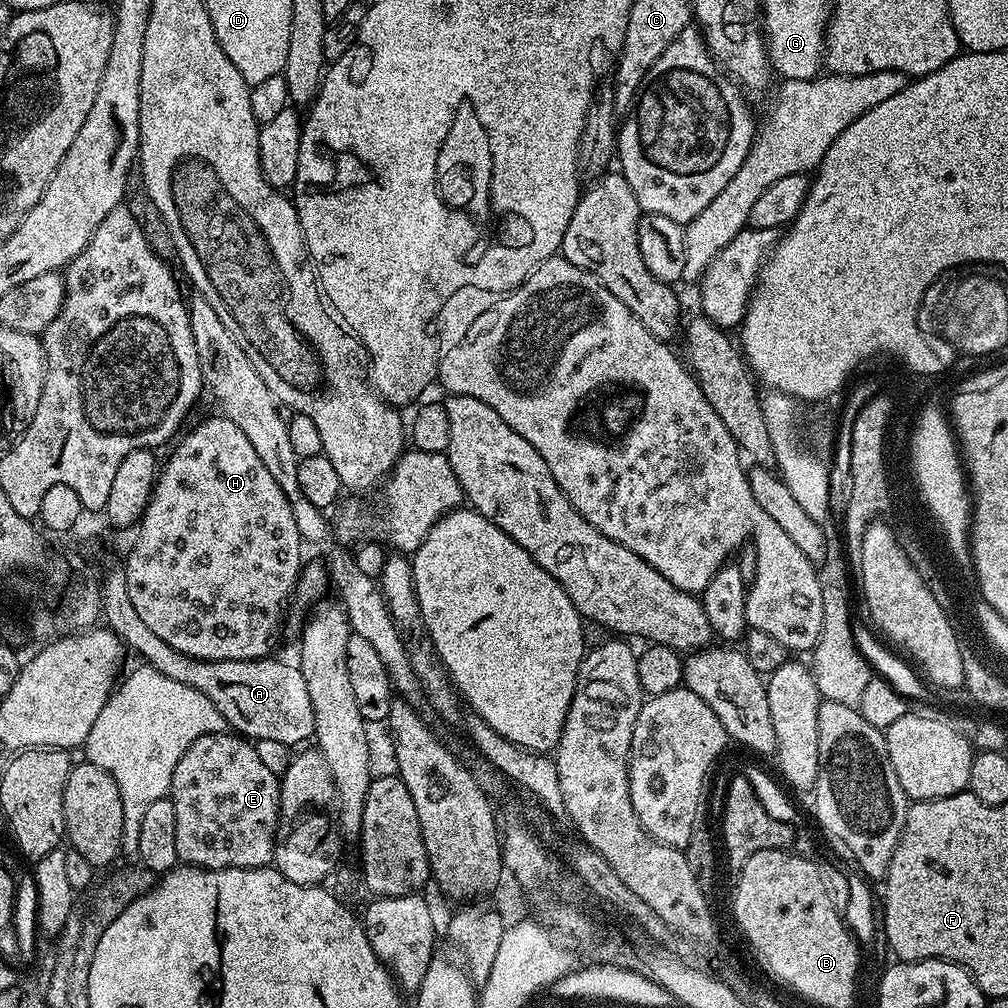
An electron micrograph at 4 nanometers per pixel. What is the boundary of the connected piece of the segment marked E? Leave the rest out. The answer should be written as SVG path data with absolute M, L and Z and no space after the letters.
M231 731L198 738L174 766L172 791L176 819L178 861L194 868L267 868L276 854L276 830L280 826L280 781L258 758L253 741Z

